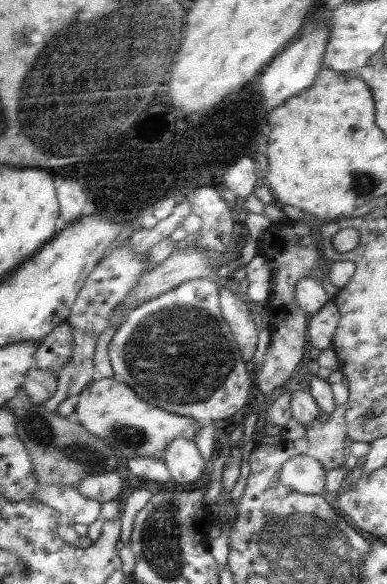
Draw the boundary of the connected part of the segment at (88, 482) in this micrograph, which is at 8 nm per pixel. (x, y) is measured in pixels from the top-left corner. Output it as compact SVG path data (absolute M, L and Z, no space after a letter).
M107 472L106 474L94 474L81 481L79 490L87 498L109 502L109 500L118 500L122 502L121 492L123 492L123 480L125 476L119 472Z

